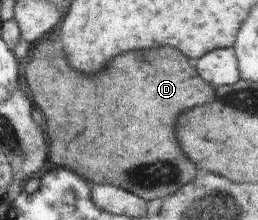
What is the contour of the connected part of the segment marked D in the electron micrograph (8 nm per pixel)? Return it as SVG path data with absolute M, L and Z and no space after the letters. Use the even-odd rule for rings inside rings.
M40 39L33 45L34 50L24 72L30 86L29 95L32 94L34 104L42 108L42 116L46 116L46 140L50 140L48 167L58 164L84 176L92 184L108 182L120 186L146 202L171 195L196 176L196 166L182 156L182 150L174 140L172 126L178 112L194 108L194 104L210 104L214 100L214 88L210 84L206 86L186 56L168 46L126 52L90 76L70 70L66 56L58 54L49 39Z

